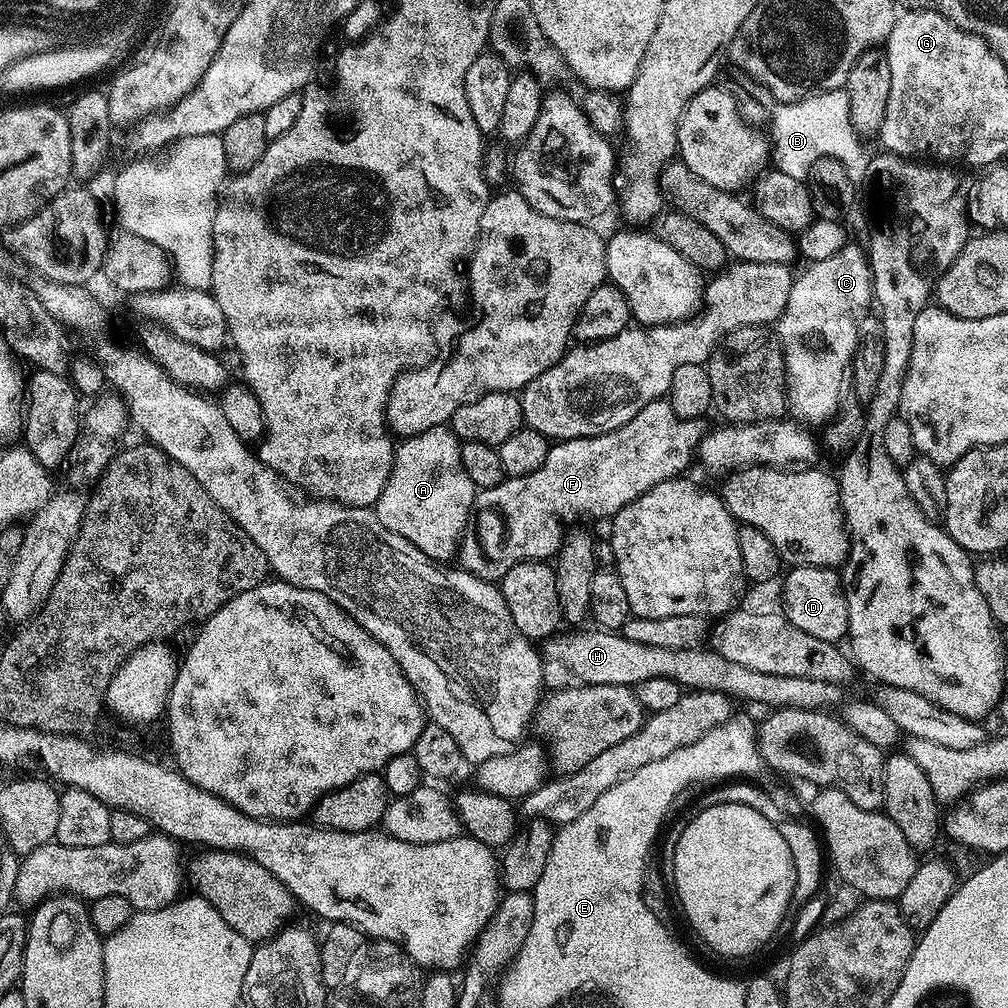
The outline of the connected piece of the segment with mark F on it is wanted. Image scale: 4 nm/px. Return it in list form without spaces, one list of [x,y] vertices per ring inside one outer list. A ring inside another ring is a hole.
[[[667,398],[651,400],[646,406],[642,406],[642,410],[638,410],[638,414],[634,414],[634,418],[630,418],[630,422],[626,422],[622,426],[618,426],[618,430],[610,430],[601,436],[583,436],[582,438],[574,438],[573,440],[561,440],[553,443],[546,454],[546,462],[542,462],[542,466],[538,466],[538,470],[534,470],[534,474],[526,474],[525,476],[509,476],[504,479],[501,484],[493,488],[481,488],[477,491],[476,500],[472,503],[472,518],[468,521],[467,528],[464,529],[464,535],[460,541],[458,549],[458,560],[461,560],[463,571],[472,572],[478,578],[499,582],[504,579],[504,575],[514,566],[526,564],[529,562],[548,562],[555,557],[560,551],[561,544],[566,539],[566,531],[564,527],[572,524],[576,519],[580,520],[604,520],[615,516],[618,510],[622,510],[630,502],[634,502],[634,498],[638,498],[642,494],[646,494],[654,486],[658,486],[658,482],[666,482],[667,480],[675,480],[683,477],[684,472],[691,466],[692,460],[694,464],[694,453],[697,451],[698,445],[702,439],[701,425],[694,420],[684,420],[670,406]]]

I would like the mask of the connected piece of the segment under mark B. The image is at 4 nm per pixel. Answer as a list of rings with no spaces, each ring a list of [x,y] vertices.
[[[818,92],[805,100],[795,100],[792,104],[777,103],[775,107],[770,112],[770,160],[775,171],[807,181],[814,162],[820,158],[834,158],[846,166],[846,174],[850,174],[858,186],[865,183],[870,152],[864,149],[865,141],[852,125],[847,92]]]

